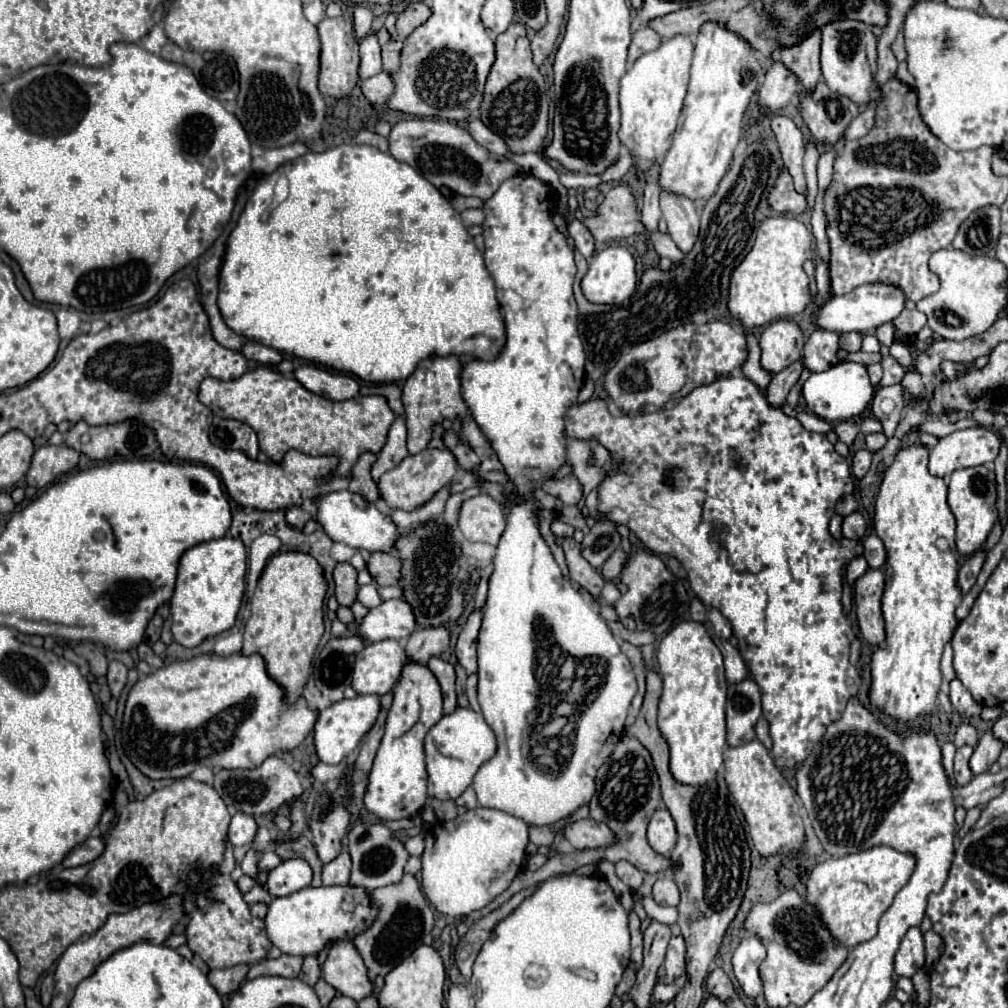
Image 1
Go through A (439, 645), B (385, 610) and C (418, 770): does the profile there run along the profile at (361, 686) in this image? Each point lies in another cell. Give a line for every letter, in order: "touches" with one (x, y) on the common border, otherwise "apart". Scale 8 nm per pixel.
A: touches (404, 652)
B: touches (384, 638)
C: touches (399, 677)

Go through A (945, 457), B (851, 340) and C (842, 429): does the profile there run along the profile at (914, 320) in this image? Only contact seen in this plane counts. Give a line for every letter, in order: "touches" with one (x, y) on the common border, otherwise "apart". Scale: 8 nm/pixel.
A: apart
B: apart
C: apart

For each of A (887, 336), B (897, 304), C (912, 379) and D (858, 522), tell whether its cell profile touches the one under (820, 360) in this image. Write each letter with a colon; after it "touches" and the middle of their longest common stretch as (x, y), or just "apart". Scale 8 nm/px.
A: apart
B: touches (827, 330)
C: apart
D: apart

